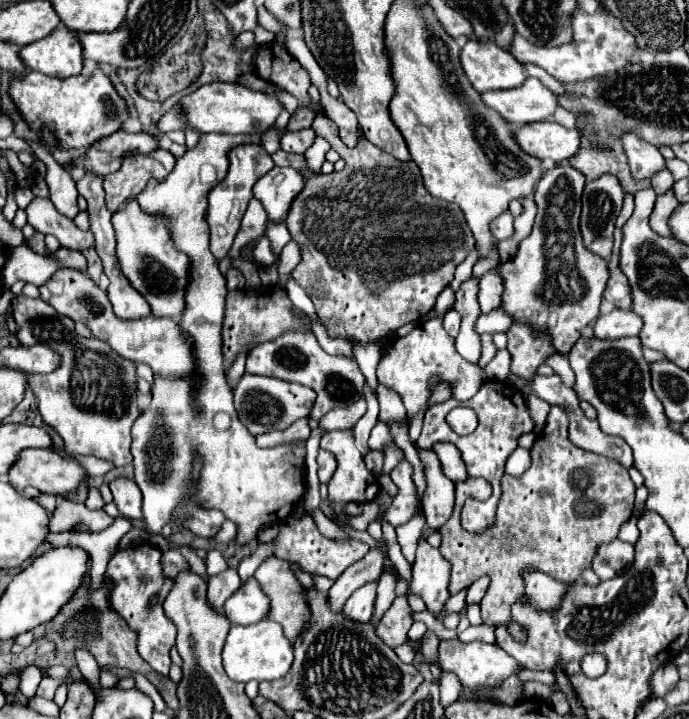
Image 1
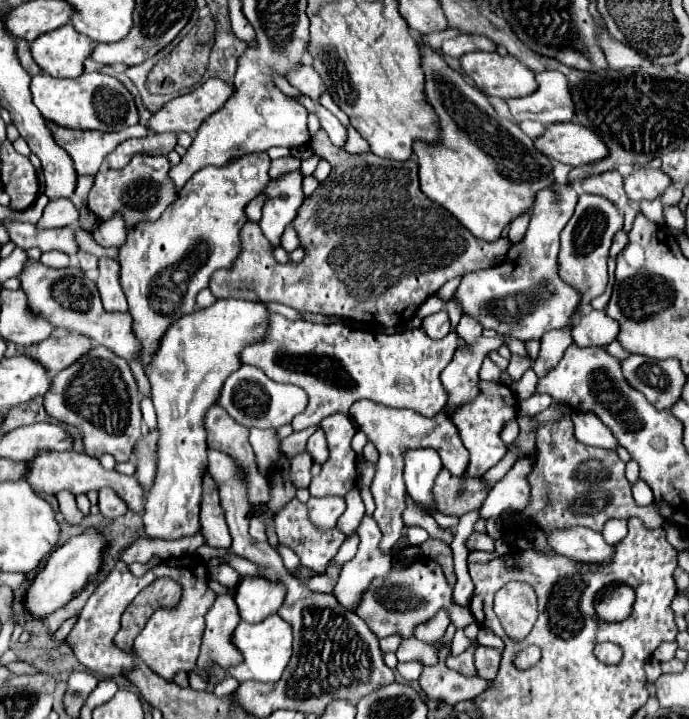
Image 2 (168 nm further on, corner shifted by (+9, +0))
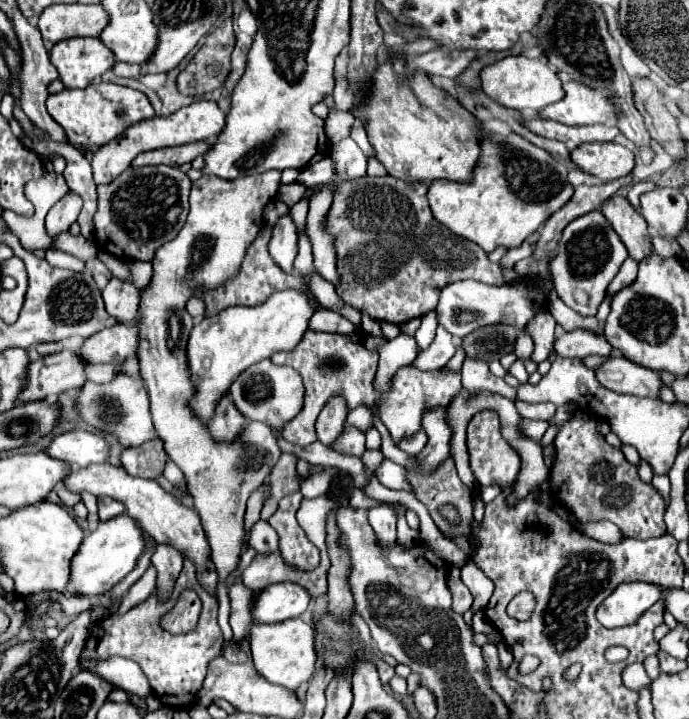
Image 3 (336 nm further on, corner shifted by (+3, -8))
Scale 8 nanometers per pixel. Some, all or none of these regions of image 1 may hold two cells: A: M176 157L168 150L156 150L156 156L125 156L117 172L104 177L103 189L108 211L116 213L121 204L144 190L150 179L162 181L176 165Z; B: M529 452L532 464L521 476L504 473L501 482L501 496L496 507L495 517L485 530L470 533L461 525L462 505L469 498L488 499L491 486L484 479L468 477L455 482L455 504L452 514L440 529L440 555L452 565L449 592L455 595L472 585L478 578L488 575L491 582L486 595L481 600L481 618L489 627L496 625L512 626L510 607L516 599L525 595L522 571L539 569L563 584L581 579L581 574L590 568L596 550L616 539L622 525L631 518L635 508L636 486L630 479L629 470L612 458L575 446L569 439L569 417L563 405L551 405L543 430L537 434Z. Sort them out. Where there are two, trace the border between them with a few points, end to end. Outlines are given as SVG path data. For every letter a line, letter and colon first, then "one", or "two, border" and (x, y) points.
A: one
B: one

